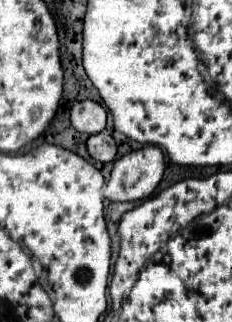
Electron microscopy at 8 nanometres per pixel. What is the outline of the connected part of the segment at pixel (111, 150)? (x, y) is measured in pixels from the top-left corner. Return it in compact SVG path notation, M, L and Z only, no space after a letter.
M101 132L101 134L93 134L87 138L87 152L93 160L107 164L113 162L117 156L117 144L113 140L113 136Z

